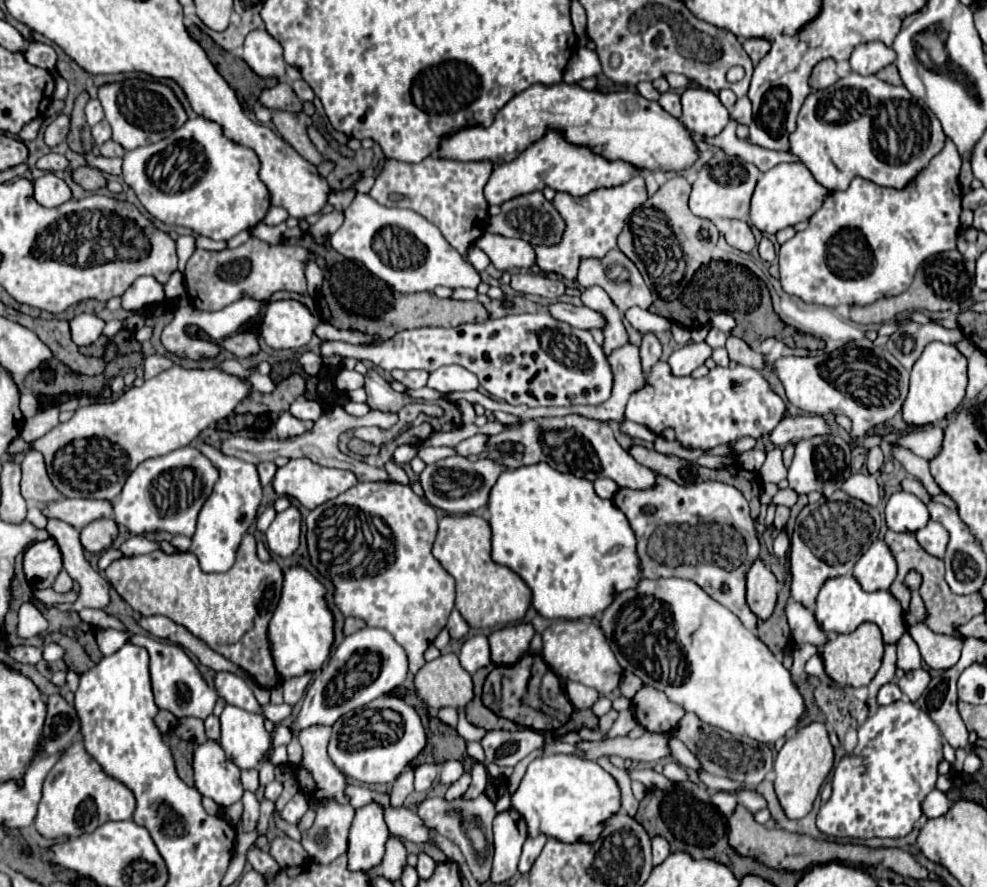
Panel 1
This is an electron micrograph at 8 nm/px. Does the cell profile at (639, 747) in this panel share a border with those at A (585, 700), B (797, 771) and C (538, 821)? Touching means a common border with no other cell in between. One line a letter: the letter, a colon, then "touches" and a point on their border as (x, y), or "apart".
A: apart
B: apart
C: touches (587, 759)

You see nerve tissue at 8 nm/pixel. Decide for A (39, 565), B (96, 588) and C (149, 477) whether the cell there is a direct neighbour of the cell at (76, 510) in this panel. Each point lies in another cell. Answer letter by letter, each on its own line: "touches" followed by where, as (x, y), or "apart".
A: apart
B: touches (64, 522)
C: touches (112, 509)

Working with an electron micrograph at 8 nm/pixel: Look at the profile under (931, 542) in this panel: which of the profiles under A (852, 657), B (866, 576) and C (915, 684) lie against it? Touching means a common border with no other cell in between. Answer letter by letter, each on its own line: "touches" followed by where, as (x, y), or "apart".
A: apart
B: apart
C: apart

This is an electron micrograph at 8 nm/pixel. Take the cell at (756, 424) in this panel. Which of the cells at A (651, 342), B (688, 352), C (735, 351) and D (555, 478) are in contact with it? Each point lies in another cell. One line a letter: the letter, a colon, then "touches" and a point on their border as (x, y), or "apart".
A: touches (653, 366)
B: touches (673, 374)
C: touches (745, 365)
D: apart

